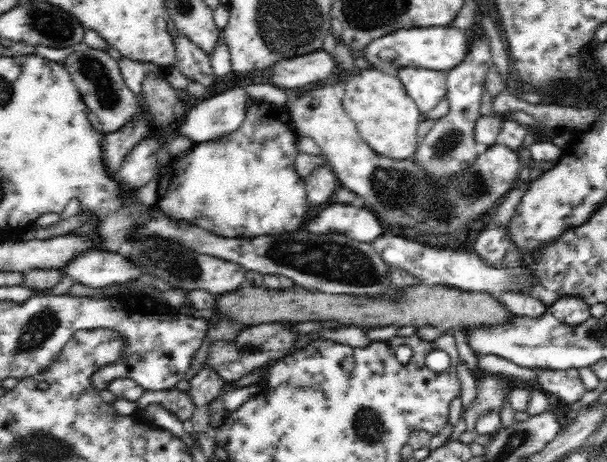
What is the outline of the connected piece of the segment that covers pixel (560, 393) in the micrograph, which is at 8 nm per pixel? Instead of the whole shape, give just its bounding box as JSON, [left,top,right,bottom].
[533,368,587,405]

